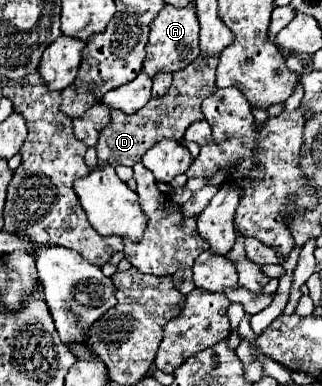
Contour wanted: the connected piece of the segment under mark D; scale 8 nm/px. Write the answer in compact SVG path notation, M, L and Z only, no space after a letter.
M214 55L212 59L204 59L204 57L196 57L188 67L174 71L172 77L172 85L168 89L166 95L162 97L152 97L140 111L132 113L132 115L124 115L124 111L116 111L114 107L110 109L110 127L104 127L104 131L100 131L100 139L96 145L98 151L98 163L110 163L110 165L128 165L134 167L142 155L156 145L162 139L182 139L184 131L196 123L202 121L202 101L212 95L216 91L216 83L214 83L214 71L218 65L218 55Z

